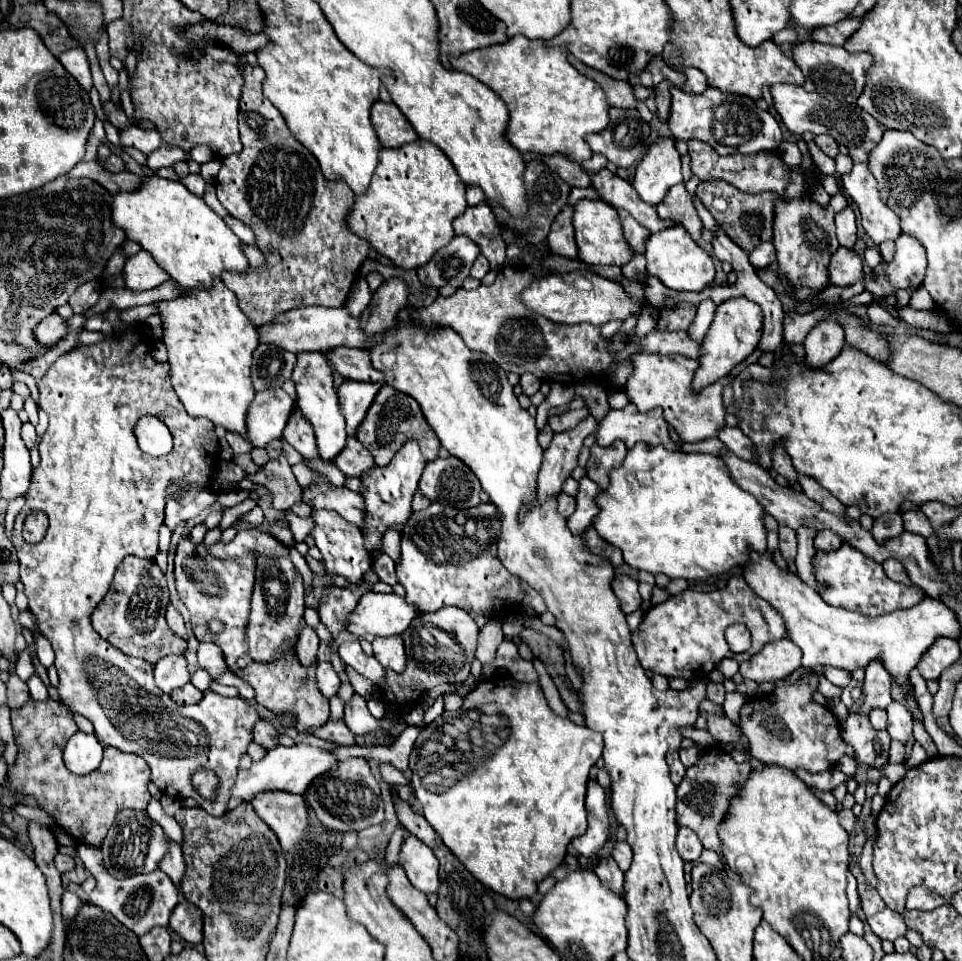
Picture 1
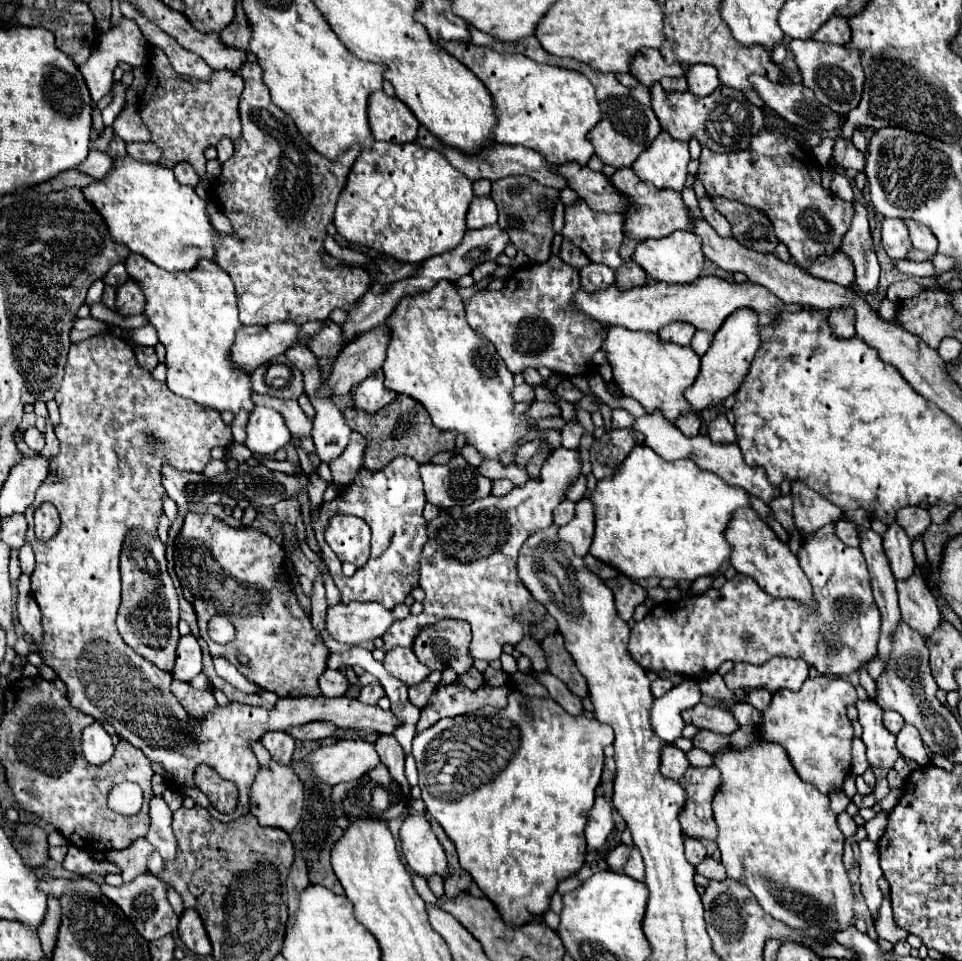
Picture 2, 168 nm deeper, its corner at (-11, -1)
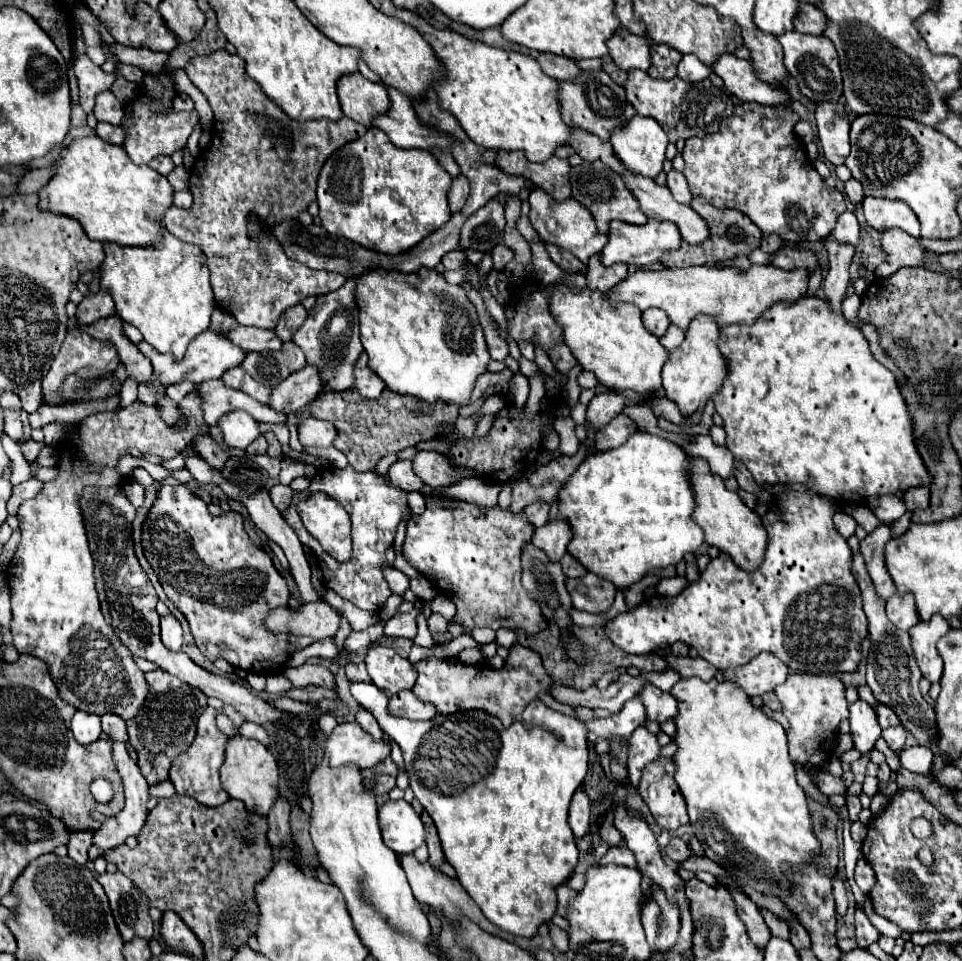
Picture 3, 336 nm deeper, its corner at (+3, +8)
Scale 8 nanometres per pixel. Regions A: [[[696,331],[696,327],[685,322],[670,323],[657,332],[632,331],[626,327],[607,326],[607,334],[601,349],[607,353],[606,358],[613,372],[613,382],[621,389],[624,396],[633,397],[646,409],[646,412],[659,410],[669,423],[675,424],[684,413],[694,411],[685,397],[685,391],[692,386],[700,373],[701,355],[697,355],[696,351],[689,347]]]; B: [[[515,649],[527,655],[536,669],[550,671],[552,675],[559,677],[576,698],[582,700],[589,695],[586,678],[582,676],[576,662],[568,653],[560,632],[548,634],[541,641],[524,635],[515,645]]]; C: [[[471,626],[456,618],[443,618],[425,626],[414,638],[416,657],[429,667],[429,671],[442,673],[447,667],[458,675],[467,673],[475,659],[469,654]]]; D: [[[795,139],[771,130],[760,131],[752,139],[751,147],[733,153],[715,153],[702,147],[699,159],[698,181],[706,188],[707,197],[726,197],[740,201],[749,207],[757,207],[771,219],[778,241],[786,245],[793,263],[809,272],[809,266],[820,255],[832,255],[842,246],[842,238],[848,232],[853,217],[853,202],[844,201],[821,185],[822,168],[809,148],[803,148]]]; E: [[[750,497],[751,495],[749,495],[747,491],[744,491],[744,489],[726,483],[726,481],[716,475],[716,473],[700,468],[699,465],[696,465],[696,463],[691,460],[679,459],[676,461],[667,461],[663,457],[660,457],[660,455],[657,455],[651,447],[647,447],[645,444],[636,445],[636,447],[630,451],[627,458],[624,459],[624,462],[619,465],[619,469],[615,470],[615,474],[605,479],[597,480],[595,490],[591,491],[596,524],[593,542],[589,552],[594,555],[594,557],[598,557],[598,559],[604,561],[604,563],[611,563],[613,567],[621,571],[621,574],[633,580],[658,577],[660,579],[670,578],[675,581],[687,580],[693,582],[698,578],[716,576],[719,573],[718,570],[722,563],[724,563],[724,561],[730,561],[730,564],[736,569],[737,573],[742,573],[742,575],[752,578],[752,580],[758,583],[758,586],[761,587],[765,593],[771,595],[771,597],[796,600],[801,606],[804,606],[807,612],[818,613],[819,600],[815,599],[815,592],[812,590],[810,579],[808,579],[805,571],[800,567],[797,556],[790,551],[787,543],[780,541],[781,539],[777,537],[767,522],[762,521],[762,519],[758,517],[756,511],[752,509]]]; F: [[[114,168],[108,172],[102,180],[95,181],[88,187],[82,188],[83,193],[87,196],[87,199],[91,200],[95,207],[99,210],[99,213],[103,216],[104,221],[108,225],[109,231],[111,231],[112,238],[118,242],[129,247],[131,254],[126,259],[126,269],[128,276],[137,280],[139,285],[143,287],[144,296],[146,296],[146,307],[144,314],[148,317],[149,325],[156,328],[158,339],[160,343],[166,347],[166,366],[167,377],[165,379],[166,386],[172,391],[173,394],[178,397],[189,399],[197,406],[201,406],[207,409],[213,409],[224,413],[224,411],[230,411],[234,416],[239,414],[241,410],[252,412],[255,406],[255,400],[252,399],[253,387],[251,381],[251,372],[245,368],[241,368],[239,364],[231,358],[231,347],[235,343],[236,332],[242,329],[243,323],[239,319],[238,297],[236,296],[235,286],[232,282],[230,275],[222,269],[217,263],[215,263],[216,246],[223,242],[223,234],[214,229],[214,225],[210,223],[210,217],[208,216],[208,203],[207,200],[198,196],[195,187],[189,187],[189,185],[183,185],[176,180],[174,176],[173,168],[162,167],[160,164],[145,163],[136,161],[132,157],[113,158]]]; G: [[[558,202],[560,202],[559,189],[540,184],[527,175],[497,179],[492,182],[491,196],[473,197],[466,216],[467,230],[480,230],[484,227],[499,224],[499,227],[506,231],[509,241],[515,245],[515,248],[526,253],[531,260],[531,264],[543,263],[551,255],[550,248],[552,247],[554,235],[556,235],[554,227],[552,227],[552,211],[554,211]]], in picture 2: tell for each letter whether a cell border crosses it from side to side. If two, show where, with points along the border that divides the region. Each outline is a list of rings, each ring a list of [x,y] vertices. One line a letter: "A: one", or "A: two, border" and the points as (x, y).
A: two, border (657, 332), (657, 336), (660, 339), (688, 346)
B: two, border (540, 641), (545, 655), (547, 669)
C: one
D: one
E: two, border (751, 509), (739, 509), (727, 525), (724, 535), (731, 544), (732, 549), (729, 560)
F: two, border (131, 252), (142, 254), (165, 270), (171, 271), (190, 270), (204, 258), (213, 261)
G: two, border (491, 196), (490, 198), (496, 205), (497, 223)

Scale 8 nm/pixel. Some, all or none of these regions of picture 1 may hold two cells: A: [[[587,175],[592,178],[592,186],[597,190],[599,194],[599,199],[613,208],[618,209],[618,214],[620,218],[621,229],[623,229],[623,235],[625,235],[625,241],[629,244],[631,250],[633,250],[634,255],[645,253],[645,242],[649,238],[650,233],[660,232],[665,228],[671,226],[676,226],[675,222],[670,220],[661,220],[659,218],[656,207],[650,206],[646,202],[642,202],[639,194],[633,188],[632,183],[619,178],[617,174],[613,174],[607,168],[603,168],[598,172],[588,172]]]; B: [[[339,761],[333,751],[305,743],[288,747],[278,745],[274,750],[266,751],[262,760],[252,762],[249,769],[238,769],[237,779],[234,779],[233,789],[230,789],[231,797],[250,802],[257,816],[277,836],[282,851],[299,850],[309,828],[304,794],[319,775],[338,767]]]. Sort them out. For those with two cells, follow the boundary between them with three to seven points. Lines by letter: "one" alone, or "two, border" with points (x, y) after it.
A: two, border (618, 209), (624, 209), (650, 232)
B: two, border (303, 795), (271, 789), (257, 793), (250, 801)

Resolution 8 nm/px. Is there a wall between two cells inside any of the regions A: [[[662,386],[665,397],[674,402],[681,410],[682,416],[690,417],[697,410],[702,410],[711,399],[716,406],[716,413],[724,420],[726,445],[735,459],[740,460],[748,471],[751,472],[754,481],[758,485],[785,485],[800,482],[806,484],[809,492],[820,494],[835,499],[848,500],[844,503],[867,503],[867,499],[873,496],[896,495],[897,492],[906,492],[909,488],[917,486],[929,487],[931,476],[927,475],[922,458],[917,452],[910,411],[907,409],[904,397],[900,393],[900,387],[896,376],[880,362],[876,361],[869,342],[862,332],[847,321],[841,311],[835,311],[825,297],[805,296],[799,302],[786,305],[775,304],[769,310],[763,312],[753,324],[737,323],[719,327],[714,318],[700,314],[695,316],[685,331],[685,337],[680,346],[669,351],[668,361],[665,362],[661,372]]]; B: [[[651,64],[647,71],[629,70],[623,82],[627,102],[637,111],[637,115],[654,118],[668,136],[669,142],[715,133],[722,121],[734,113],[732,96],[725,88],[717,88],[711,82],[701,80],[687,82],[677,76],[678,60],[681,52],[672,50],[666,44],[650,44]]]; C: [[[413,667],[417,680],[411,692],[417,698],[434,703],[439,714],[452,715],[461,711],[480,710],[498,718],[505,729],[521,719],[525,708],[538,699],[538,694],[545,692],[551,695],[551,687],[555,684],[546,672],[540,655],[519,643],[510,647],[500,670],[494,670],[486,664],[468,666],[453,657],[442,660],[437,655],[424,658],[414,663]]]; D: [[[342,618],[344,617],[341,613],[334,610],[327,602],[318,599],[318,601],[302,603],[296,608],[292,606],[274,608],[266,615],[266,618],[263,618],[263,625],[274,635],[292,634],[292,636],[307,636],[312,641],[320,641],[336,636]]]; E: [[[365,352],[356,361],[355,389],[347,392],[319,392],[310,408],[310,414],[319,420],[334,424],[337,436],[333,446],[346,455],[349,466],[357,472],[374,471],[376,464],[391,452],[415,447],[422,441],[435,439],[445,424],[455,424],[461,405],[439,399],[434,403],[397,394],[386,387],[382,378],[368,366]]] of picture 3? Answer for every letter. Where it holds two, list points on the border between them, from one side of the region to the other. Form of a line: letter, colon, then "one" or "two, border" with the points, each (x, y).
A: two, border (719, 327), (716, 346), (725, 360), (726, 374), (722, 379), (719, 389), (711, 399)
B: two, border (647, 71), (654, 78), (670, 78), (676, 75)
C: one
D: one
E: two, border (387, 387), (374, 399), (364, 397), (355, 389)

